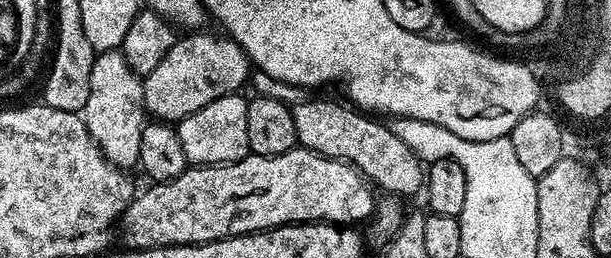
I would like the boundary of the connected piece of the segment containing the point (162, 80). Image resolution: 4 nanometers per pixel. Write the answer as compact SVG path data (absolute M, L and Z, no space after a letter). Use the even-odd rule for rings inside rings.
M186 32L168 48L168 56L160 65L145 75L142 83L147 115L157 121L177 124L192 112L200 112L220 96L239 93L242 85L252 78L252 63L239 42L225 33ZM183 37L183 38L182 38Z

